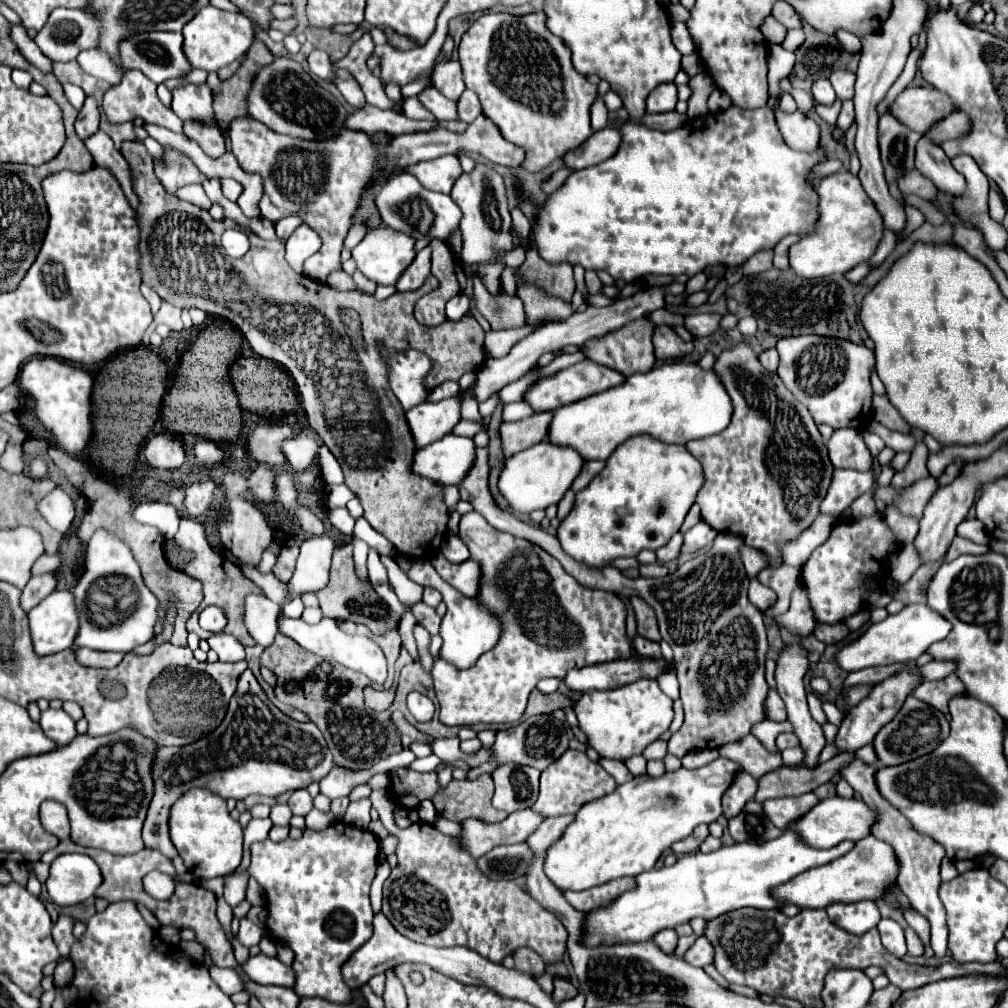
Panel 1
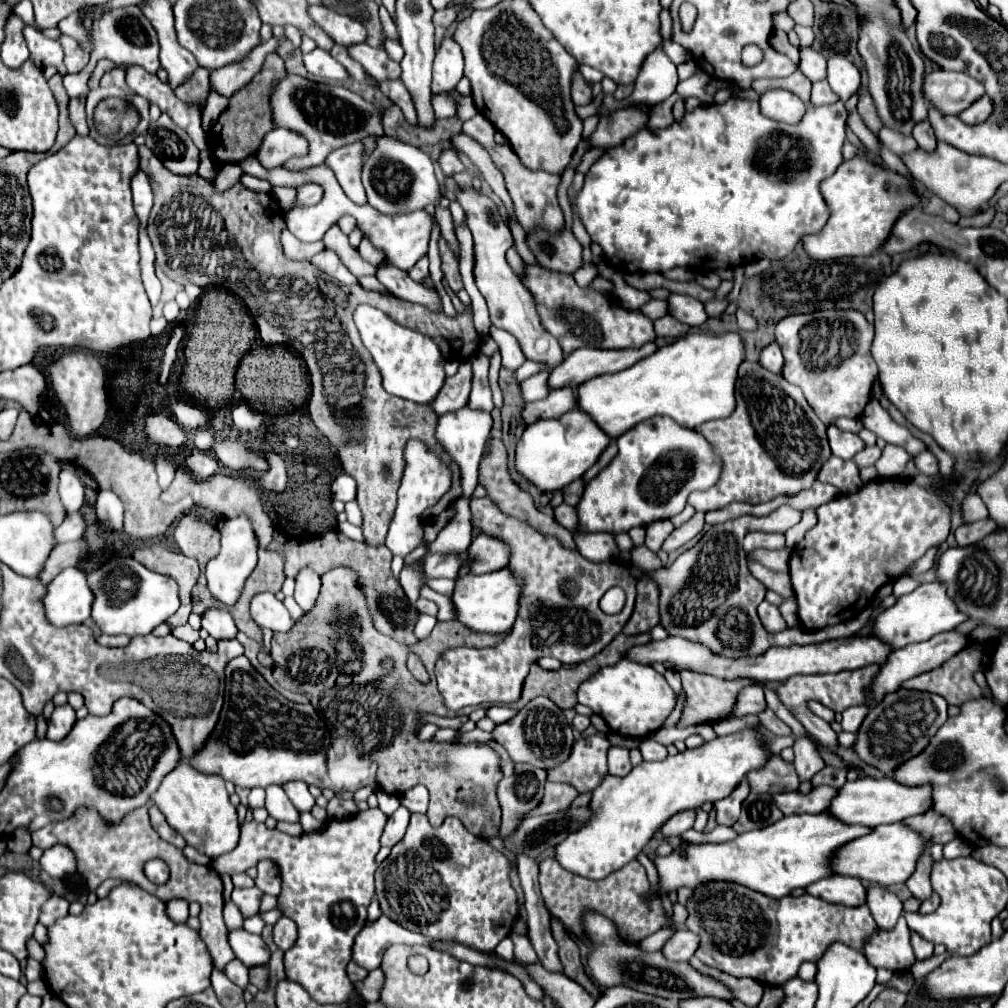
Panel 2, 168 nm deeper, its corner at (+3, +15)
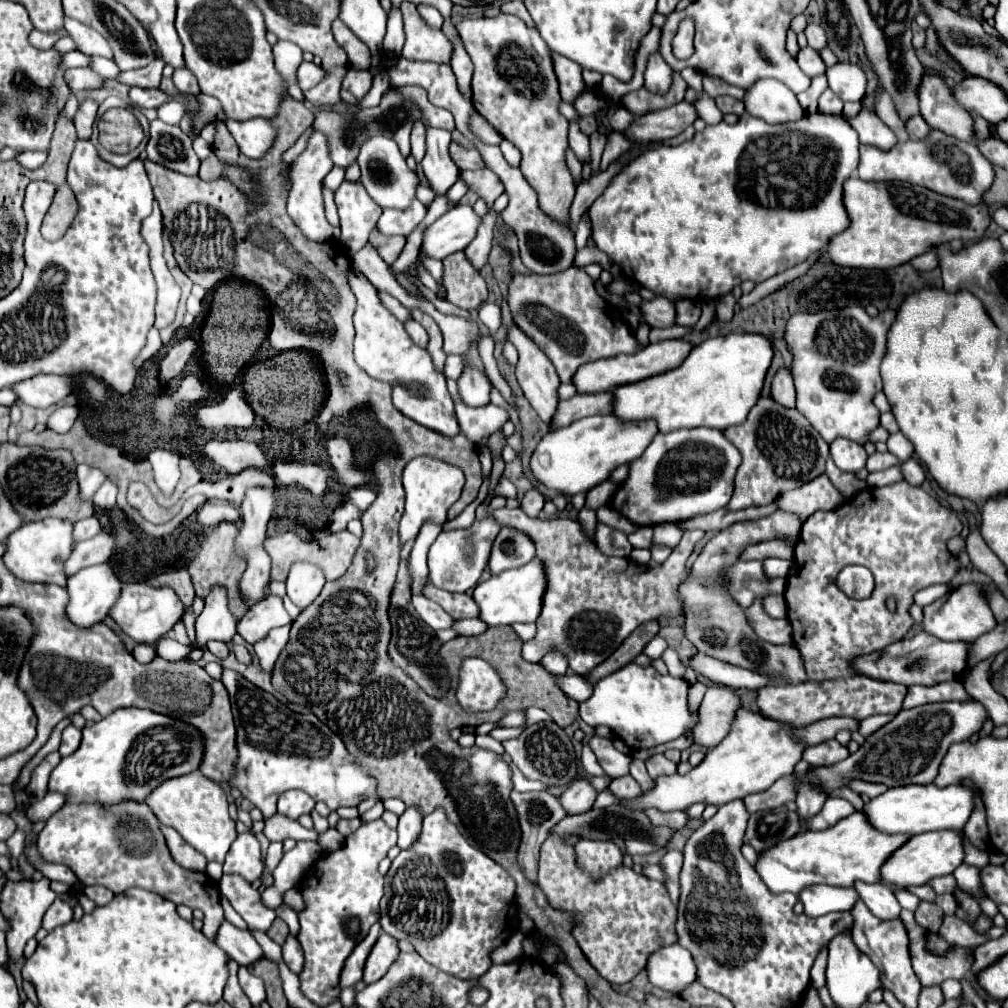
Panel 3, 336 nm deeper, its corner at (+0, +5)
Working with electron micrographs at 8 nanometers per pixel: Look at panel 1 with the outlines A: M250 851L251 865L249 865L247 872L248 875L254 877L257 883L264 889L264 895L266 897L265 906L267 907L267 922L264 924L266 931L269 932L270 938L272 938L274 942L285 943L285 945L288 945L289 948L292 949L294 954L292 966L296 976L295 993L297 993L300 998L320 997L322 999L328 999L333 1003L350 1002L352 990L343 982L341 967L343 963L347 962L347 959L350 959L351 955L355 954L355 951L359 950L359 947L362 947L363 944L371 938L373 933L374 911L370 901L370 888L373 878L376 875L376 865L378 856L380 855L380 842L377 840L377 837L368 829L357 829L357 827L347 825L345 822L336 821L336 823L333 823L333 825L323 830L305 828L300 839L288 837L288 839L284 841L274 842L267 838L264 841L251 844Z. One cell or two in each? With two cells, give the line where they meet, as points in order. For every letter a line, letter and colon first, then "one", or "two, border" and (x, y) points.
A: one

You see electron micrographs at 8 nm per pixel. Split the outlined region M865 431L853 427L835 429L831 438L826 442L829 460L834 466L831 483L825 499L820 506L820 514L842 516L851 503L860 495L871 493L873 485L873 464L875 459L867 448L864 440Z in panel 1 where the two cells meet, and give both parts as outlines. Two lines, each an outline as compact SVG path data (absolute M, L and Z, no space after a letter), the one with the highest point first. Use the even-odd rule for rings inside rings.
M853 427L835 429L826 442L829 460L834 468L872 471L875 459L864 440L865 431Z
M834 468L829 490L820 506L820 514L842 516L842 513L850 508L857 497L871 493L873 474L872 471Z

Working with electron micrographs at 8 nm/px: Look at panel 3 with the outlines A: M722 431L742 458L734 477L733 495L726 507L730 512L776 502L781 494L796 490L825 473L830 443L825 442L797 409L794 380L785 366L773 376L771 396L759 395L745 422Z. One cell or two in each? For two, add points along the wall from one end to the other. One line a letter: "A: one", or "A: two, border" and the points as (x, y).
A: two, border (770, 396), (784, 405), (795, 407)

